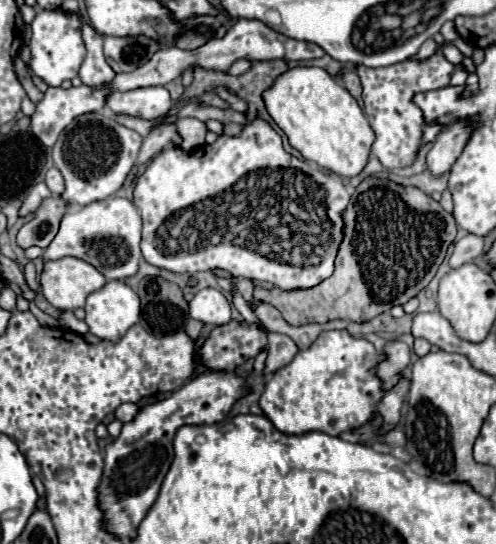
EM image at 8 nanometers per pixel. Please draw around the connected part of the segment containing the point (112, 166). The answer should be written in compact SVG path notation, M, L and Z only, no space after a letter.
M109 109L77 117L69 127L65 127L65 131L59 135L57 143L53 145L53 163L65 177L63 199L69 201L71 207L85 207L93 201L101 201L101 199L107 199L109 195L113 195L117 189L121 189L127 173L135 165L141 143L143 143L143 137L139 133L119 125L115 119L111 119Z

